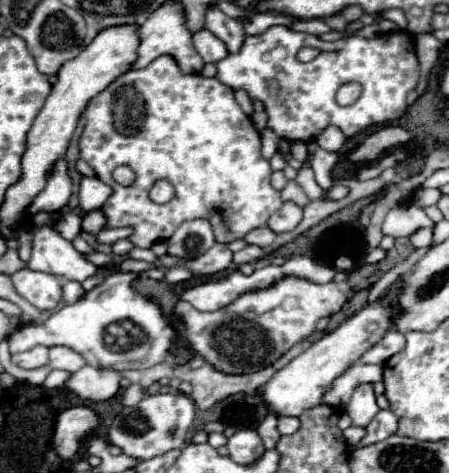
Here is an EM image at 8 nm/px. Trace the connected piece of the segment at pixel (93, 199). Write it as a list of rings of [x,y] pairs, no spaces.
[[[82,178],[80,182],[80,208],[84,212],[92,212],[104,206],[104,202],[112,196],[112,188],[108,184],[104,184],[98,178]]]

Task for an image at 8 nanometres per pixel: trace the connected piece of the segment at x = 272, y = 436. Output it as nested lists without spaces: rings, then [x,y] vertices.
[[[268,414],[266,420],[256,428],[256,432],[258,432],[258,436],[264,442],[264,448],[274,448],[276,440],[280,440],[280,434],[276,430],[276,416]]]

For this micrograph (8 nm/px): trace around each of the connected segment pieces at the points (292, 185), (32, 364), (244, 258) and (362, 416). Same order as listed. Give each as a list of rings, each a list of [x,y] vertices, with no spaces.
[[[288,182],[288,186],[280,192],[280,196],[282,196],[282,200],[290,200],[290,202],[294,202],[294,204],[298,204],[300,208],[304,208],[304,206],[308,206],[310,204],[310,198],[306,196],[306,192],[298,186],[298,182]]]
[[[34,346],[32,350],[26,350],[26,352],[20,352],[20,354],[12,354],[12,362],[20,368],[38,368],[38,366],[44,366],[48,364],[48,346]]]
[[[246,246],[246,248],[242,248],[240,252],[234,252],[234,264],[238,264],[238,266],[242,266],[242,264],[248,264],[248,262],[254,262],[254,260],[258,260],[258,258],[262,258],[264,256],[264,250],[262,248],[256,248],[256,246]]]
[[[360,384],[354,390],[354,394],[350,398],[350,404],[346,406],[346,412],[352,418],[354,426],[368,426],[378,410],[380,408],[376,404],[376,396],[374,396],[374,390],[372,390],[372,384]]]

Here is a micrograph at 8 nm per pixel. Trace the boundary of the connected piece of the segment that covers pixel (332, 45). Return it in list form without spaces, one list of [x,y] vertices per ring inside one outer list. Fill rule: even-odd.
[[[272,26],[264,34],[246,36],[240,52],[228,54],[216,64],[216,78],[232,90],[244,90],[252,102],[260,102],[268,114],[268,128],[274,130],[282,140],[290,142],[314,142],[328,126],[340,128],[348,138],[356,136],[366,128],[378,128],[386,122],[398,120],[406,112],[406,94],[412,92],[420,80],[420,62],[414,52],[414,36],[406,30],[380,32],[374,38],[348,36],[334,42],[320,40],[306,32],[296,32],[288,26]],[[300,48],[316,48],[320,54],[310,62],[296,58]],[[342,82],[358,82],[362,86],[360,98],[352,106],[338,106],[336,90]]]

